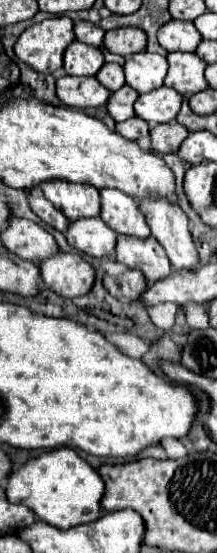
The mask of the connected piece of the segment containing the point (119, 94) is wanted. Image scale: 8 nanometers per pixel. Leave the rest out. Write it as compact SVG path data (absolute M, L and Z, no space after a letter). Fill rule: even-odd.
M123 86L117 92L113 92L107 100L107 112L111 114L111 118L115 122L123 122L131 116L135 116L133 112L133 102L137 100L137 92L131 86Z

